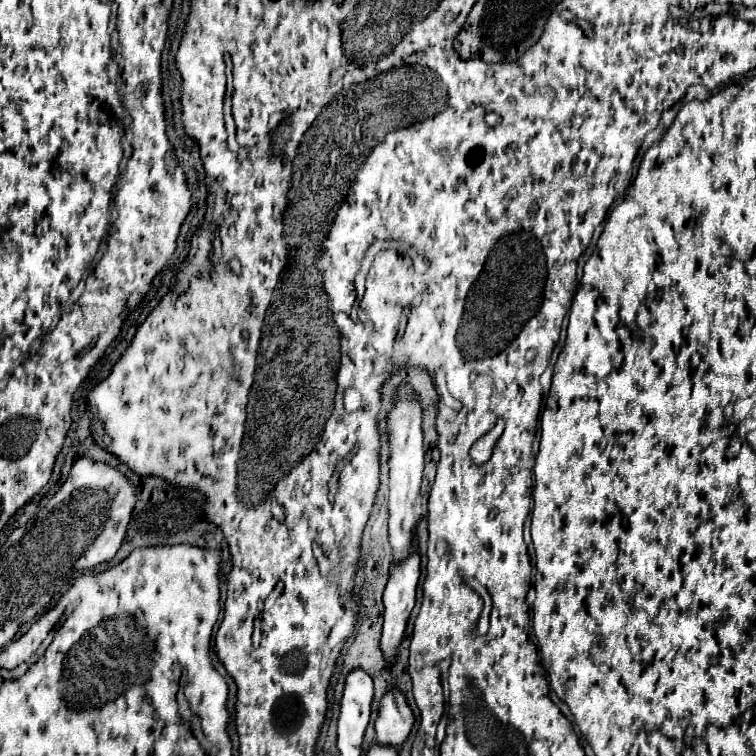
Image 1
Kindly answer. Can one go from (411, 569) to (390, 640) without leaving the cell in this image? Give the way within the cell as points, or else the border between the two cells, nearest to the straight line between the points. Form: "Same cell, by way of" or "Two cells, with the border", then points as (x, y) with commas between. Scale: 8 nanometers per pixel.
Same cell, by way of (390, 604)

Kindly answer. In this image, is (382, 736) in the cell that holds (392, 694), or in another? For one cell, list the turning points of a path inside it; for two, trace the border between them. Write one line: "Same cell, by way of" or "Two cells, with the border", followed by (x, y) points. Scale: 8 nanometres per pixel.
Same cell, by way of (390, 713)

